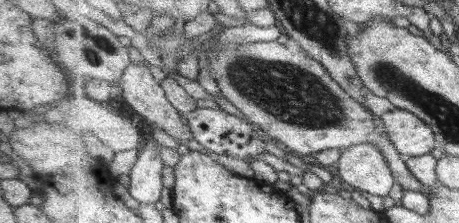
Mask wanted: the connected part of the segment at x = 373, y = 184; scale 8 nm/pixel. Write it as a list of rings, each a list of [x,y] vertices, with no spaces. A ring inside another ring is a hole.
[[[376,144],[353,145],[346,149],[337,165],[338,177],[356,189],[382,198],[388,197],[397,180],[386,156]]]

